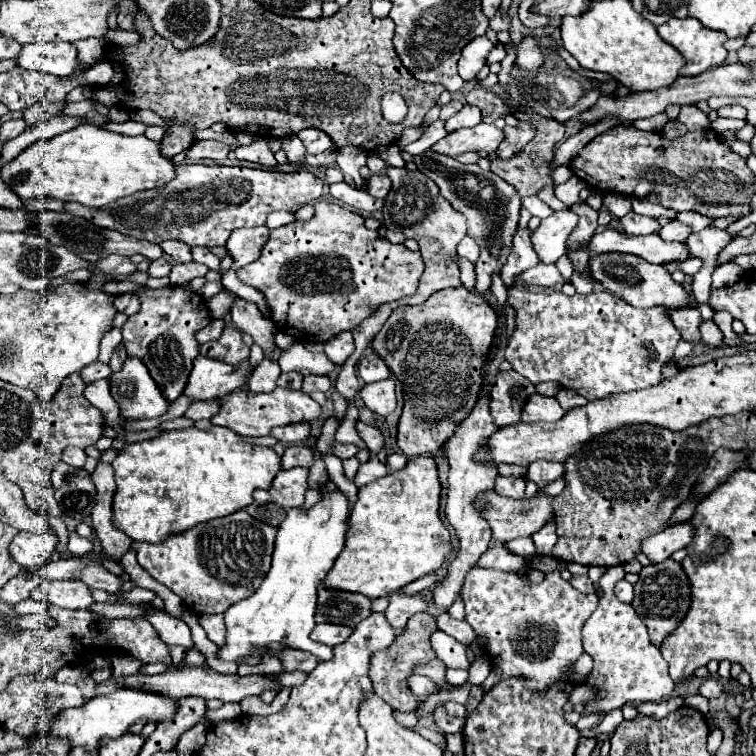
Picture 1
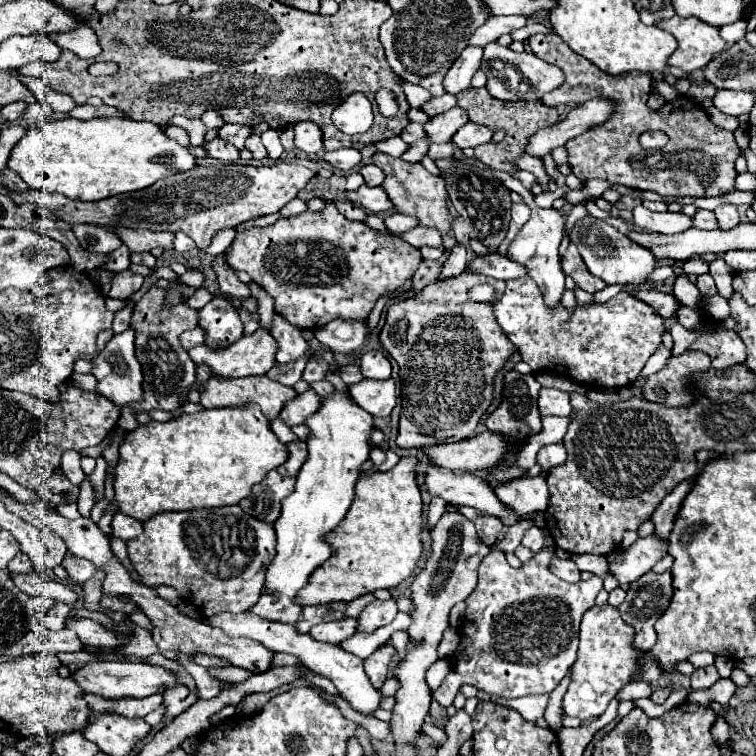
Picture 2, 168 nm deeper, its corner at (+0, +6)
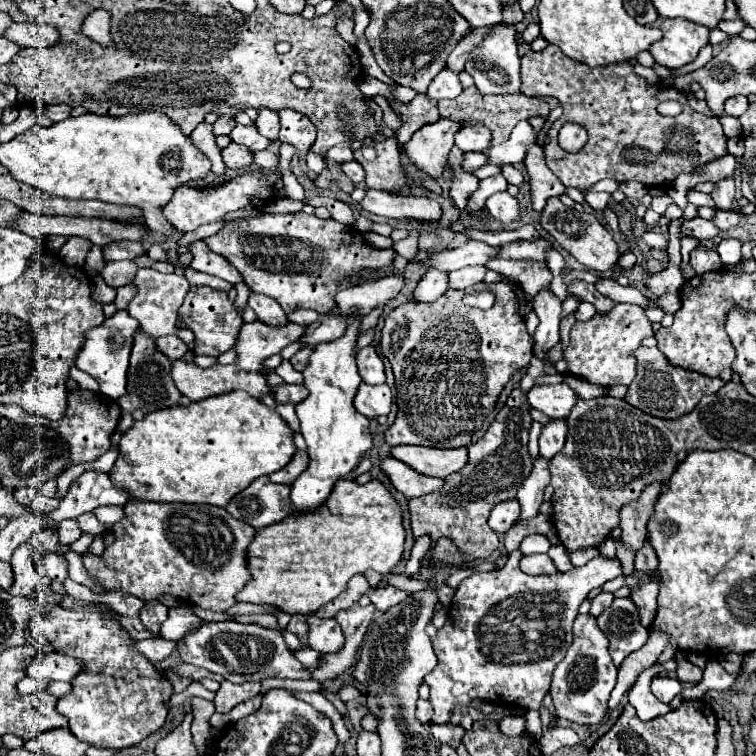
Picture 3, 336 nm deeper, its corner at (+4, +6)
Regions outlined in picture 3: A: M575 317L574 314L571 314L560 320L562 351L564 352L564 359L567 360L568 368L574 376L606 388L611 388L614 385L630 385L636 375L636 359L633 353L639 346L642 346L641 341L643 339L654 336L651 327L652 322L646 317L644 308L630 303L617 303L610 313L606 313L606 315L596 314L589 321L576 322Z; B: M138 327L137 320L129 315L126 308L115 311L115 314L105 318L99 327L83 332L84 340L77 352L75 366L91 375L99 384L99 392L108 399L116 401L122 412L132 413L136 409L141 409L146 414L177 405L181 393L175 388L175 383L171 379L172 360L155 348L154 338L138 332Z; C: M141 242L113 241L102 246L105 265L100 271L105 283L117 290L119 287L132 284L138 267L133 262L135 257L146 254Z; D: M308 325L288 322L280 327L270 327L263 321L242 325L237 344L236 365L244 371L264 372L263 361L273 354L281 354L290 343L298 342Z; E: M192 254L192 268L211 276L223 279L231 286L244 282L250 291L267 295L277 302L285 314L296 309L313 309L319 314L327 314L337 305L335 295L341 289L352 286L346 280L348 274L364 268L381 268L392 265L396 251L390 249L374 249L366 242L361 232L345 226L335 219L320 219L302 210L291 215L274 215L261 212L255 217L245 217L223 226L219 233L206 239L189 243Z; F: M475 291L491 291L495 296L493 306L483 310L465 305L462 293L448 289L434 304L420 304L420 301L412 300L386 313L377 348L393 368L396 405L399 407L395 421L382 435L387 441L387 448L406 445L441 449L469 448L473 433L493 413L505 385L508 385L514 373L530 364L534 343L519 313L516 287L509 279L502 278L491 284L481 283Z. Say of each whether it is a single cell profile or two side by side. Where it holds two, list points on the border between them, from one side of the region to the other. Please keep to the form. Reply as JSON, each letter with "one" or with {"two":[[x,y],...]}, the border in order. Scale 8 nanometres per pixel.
{"A":{"two":[[576,322],[569,329],[569,341],[564,352]]},"B":{"two":[[137,331],[133,336],[128,359],[125,392],[115,400]]},"C":{"two":[[132,260],[107,260],[105,262]]},"D":"one","E":{"two":[[204,239],[206,246],[213,252],[221,255],[238,272],[243,281]]},"F":"one"}

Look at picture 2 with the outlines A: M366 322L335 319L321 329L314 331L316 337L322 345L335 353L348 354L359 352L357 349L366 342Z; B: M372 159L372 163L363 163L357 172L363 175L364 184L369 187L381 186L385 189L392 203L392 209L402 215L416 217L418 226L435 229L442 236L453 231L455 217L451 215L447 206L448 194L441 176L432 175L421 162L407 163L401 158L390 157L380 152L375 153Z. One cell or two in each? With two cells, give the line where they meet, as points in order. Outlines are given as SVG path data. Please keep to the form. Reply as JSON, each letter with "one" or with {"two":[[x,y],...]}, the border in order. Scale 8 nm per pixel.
{"A":"one","B":{"two":[[371,163],[376,164],[385,174],[381,185]]}}

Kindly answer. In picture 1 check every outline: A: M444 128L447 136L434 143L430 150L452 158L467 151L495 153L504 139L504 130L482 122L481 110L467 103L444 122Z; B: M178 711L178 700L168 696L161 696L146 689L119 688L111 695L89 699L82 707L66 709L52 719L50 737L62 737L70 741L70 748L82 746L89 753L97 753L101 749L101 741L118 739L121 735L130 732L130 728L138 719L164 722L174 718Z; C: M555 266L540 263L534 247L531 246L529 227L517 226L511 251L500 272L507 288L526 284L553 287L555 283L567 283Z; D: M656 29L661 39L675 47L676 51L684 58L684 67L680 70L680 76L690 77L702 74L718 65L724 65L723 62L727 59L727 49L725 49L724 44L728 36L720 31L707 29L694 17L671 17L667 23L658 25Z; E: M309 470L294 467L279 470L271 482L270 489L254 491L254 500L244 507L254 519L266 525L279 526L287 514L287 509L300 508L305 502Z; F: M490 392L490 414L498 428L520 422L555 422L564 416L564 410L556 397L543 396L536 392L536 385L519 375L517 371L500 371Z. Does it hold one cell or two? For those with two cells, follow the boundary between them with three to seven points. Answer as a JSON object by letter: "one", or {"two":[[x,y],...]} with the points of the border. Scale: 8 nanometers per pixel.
{"A":{"two":[[482,122],[479,122],[474,127],[462,127],[448,133]]},"B":"one","C":{"two":[[539,262],[526,268],[516,278],[521,284]]},"D":"one","E":"one","F":{"two":[[535,391],[522,407],[521,421]]}}

